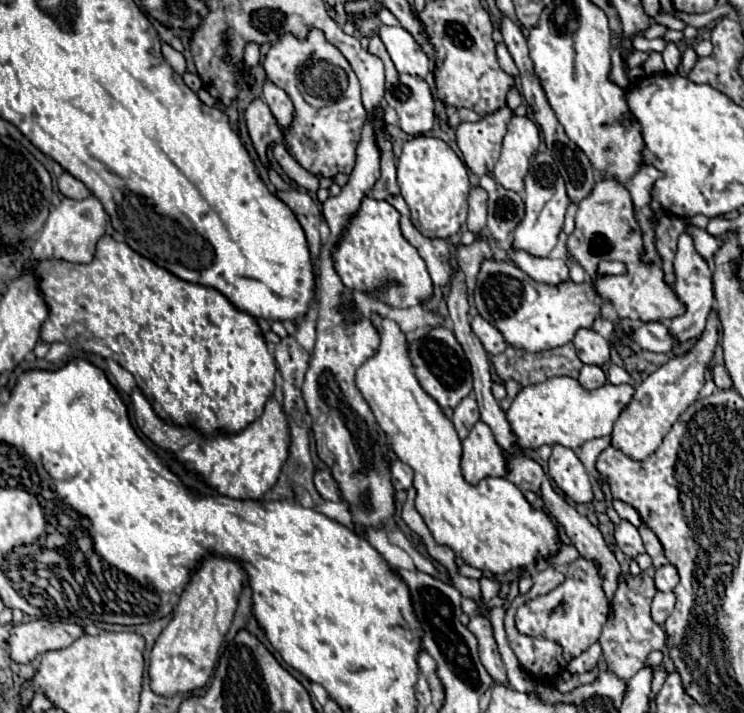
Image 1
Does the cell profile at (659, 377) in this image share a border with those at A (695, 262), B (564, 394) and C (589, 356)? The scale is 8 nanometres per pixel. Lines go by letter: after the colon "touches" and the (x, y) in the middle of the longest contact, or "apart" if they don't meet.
A: touches (705, 322)
B: touches (621, 411)
C: apart

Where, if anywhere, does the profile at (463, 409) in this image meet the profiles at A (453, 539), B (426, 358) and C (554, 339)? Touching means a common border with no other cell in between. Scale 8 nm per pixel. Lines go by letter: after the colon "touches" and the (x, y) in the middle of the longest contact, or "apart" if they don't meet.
A: touches (455, 430)
B: touches (461, 400)
C: apart

